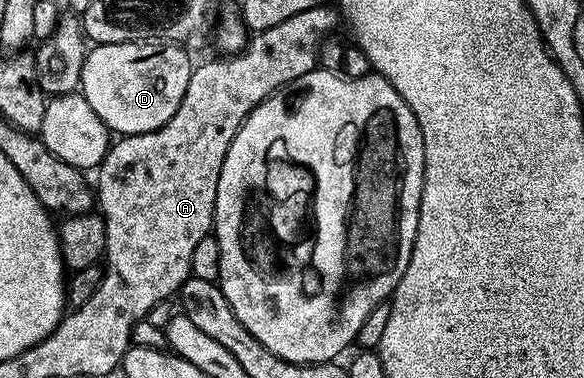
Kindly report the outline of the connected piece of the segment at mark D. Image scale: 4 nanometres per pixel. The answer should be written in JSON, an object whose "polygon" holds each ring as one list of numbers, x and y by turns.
{"polygon":[[160,41,94,46,82,65,80,94,110,132,118,136,151,133,171,121,187,93,187,81,194,68,194,64,189,63,189,55,186,48,176,43]]}

